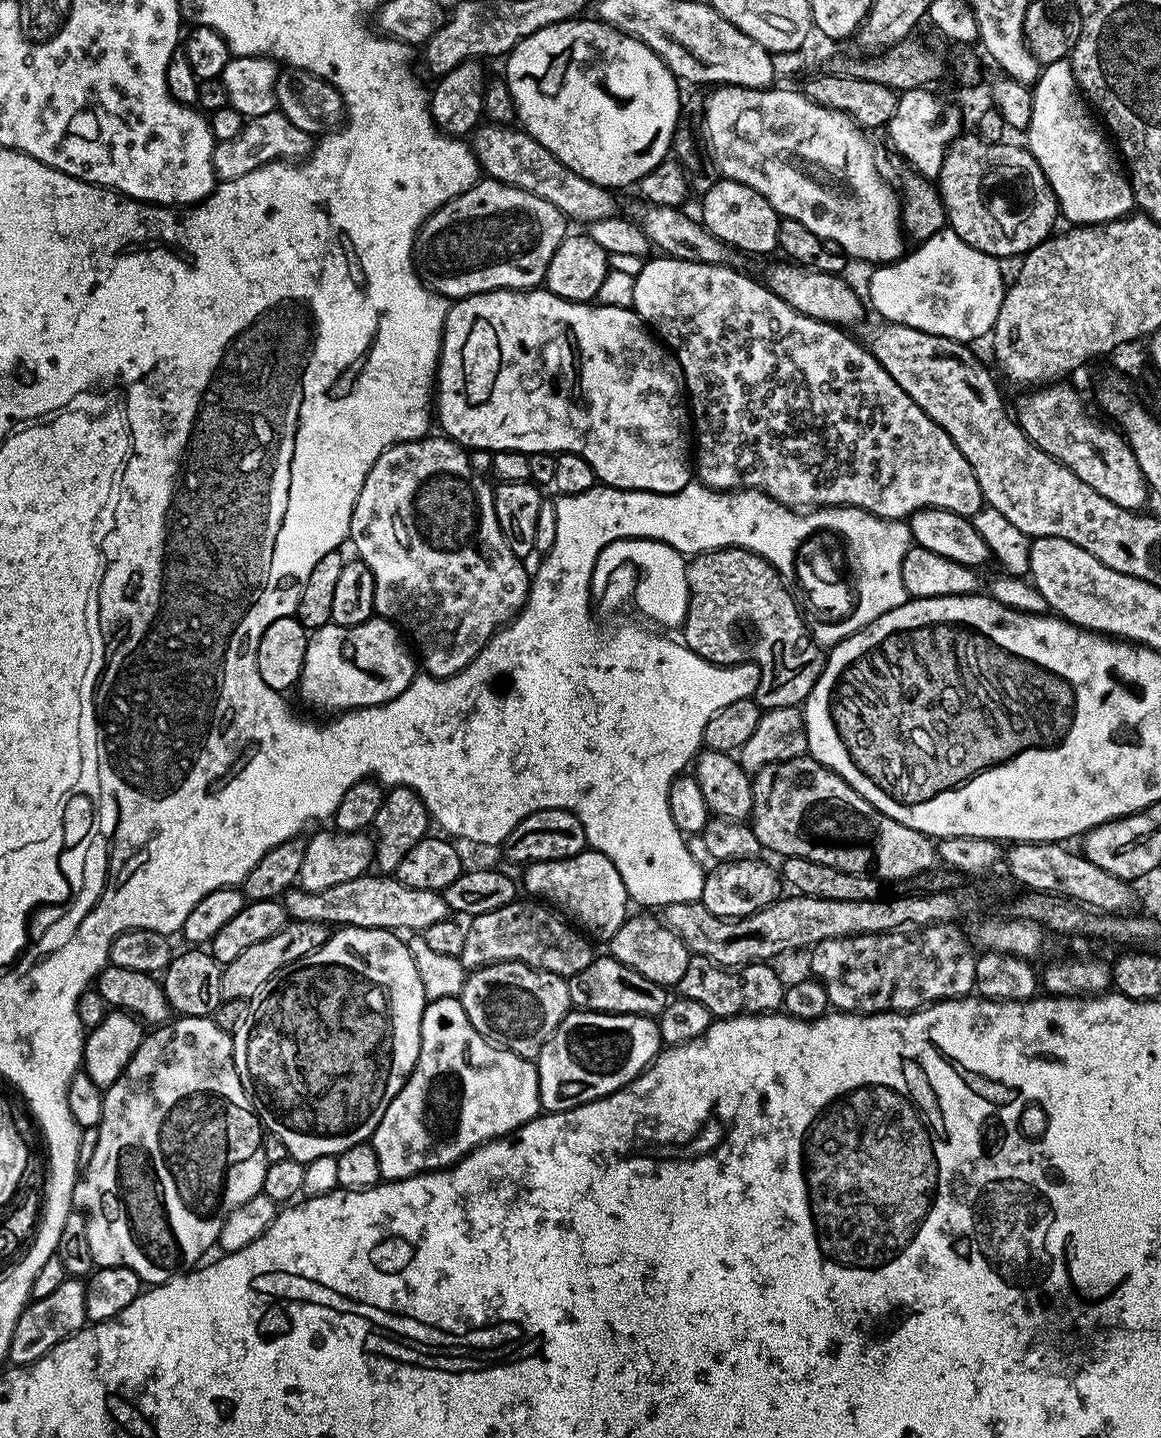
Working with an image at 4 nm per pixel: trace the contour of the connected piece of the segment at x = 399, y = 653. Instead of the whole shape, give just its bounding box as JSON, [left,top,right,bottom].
[298,618,418,714]

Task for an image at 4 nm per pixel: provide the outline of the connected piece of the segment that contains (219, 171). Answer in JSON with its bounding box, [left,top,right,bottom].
[212,110,314,181]

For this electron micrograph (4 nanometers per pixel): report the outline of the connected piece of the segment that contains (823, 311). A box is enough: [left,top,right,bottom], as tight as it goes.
[762,262,866,326]

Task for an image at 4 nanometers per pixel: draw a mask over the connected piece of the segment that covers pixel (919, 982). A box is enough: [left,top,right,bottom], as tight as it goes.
[810,922,976,1016]

